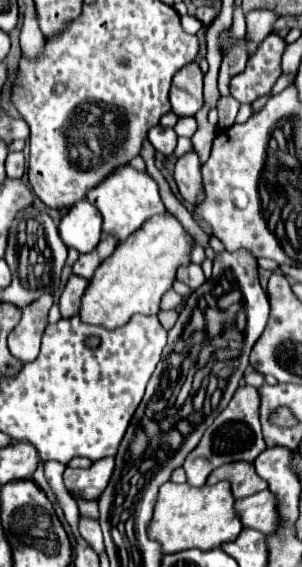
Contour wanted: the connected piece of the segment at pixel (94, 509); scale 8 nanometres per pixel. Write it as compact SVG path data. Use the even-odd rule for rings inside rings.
M80 501L80 515L86 519L94 519L98 521L98 503L94 501Z

